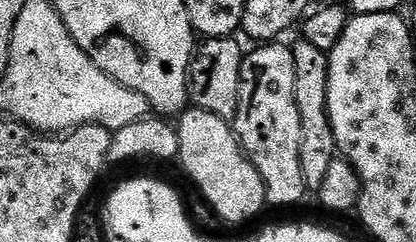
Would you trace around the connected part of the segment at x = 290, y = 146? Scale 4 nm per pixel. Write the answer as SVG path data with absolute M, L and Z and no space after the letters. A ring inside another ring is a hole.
M273 41L253 46L242 61L240 111L234 130L244 154L248 156L264 182L267 202L276 207L292 207L306 196L302 177L302 121L294 97L294 57L291 46Z

